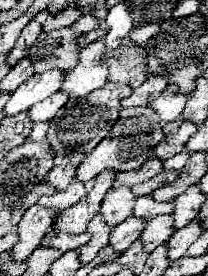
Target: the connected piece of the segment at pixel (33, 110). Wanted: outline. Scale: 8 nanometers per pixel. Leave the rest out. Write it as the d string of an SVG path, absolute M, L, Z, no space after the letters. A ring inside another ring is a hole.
M58 91L58 93L54 93L54 95L50 95L48 99L40 101L38 105L30 107L30 109L28 109L28 115L30 115L30 119L32 119L34 123L50 121L50 119L56 115L56 111L58 111L66 101L68 101L68 95L62 93L62 91Z

